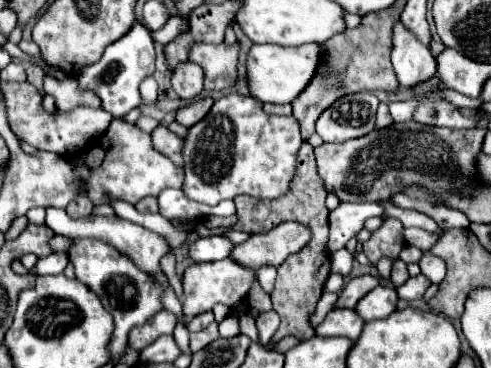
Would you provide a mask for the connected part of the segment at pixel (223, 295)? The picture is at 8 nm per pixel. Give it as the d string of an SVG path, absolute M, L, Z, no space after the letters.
M229 258L219 260L219 262L191 264L185 270L185 276L183 276L185 314L191 314L191 318L193 318L193 316L199 316L203 312L213 310L213 306L221 304L221 302L229 308L235 308L247 298L253 282L255 282L255 272L251 268L245 268L245 266L237 264L235 260L229 260Z

